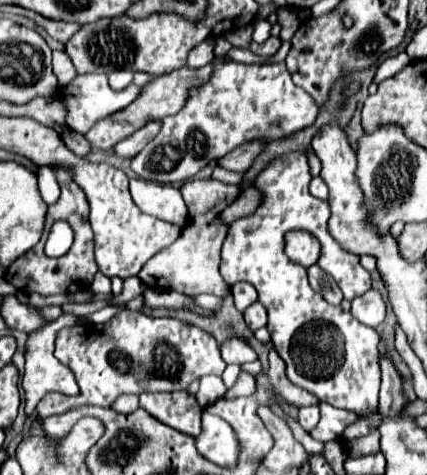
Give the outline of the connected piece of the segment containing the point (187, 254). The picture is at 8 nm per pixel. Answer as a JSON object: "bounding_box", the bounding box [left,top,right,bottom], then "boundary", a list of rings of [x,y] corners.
{"bounding_box":[138,179,240,297],"boundary":[[[190,179],[180,187],[180,193],[186,201],[192,226],[184,226],[178,239],[168,249],[163,249],[150,258],[138,273],[138,277],[148,287],[174,289],[184,295],[212,293],[222,297],[228,293],[228,285],[220,277],[218,263],[220,263],[220,247],[226,235],[226,225],[222,225],[216,217],[226,205],[230,205],[240,195],[240,189],[238,185],[227,185],[214,179],[208,181]]]}

